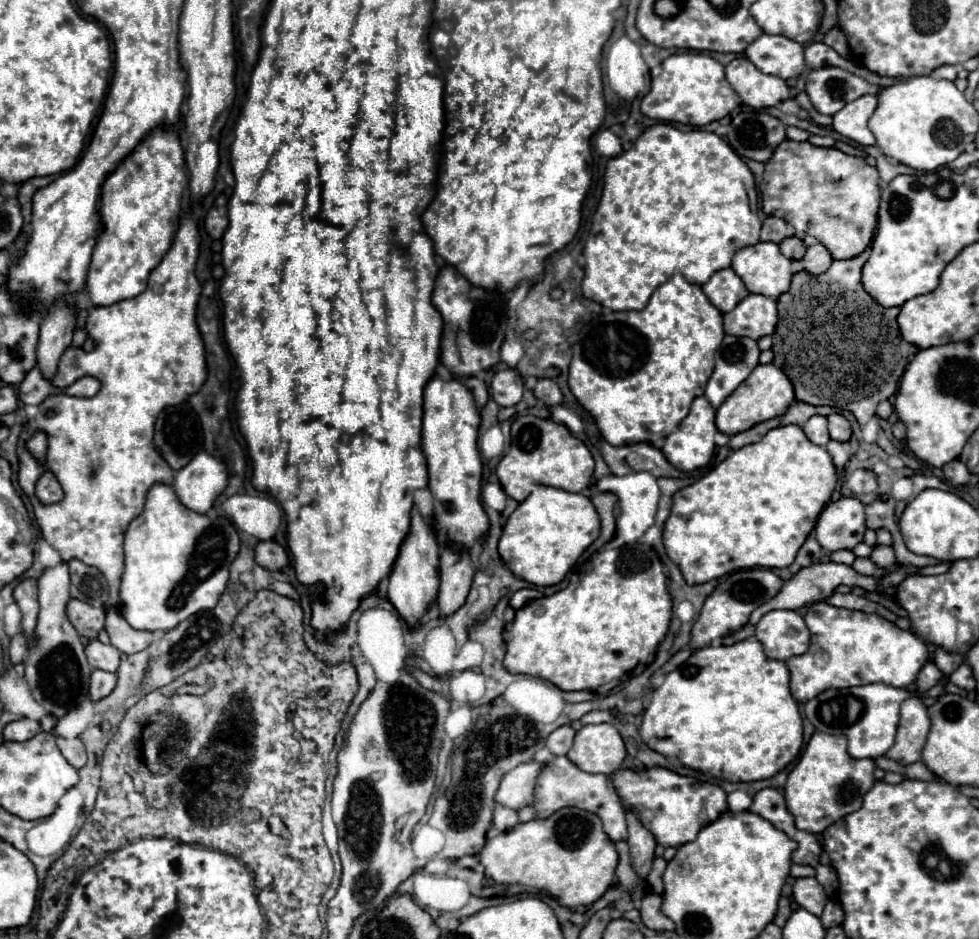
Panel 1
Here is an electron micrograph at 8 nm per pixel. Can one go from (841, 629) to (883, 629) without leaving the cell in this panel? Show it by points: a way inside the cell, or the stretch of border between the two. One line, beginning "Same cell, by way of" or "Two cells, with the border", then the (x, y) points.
Same cell, by way of (852, 626)

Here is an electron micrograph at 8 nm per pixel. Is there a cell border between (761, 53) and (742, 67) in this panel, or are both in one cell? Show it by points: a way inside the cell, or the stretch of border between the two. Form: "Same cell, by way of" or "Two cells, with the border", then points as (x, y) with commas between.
Two cells, with the border (743, 54), (764, 74), (779, 76), (785, 81), (790, 82)

